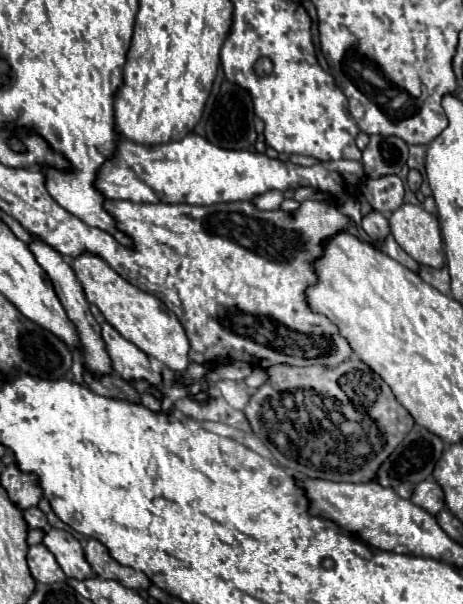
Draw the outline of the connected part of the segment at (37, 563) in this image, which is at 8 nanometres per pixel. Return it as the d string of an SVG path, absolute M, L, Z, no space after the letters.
M44 544L30 546L28 566L30 566L32 576L34 576L38 582L46 582L46 584L60 582L60 584L66 584L66 574L64 574L62 568L58 566L54 554L52 554Z

